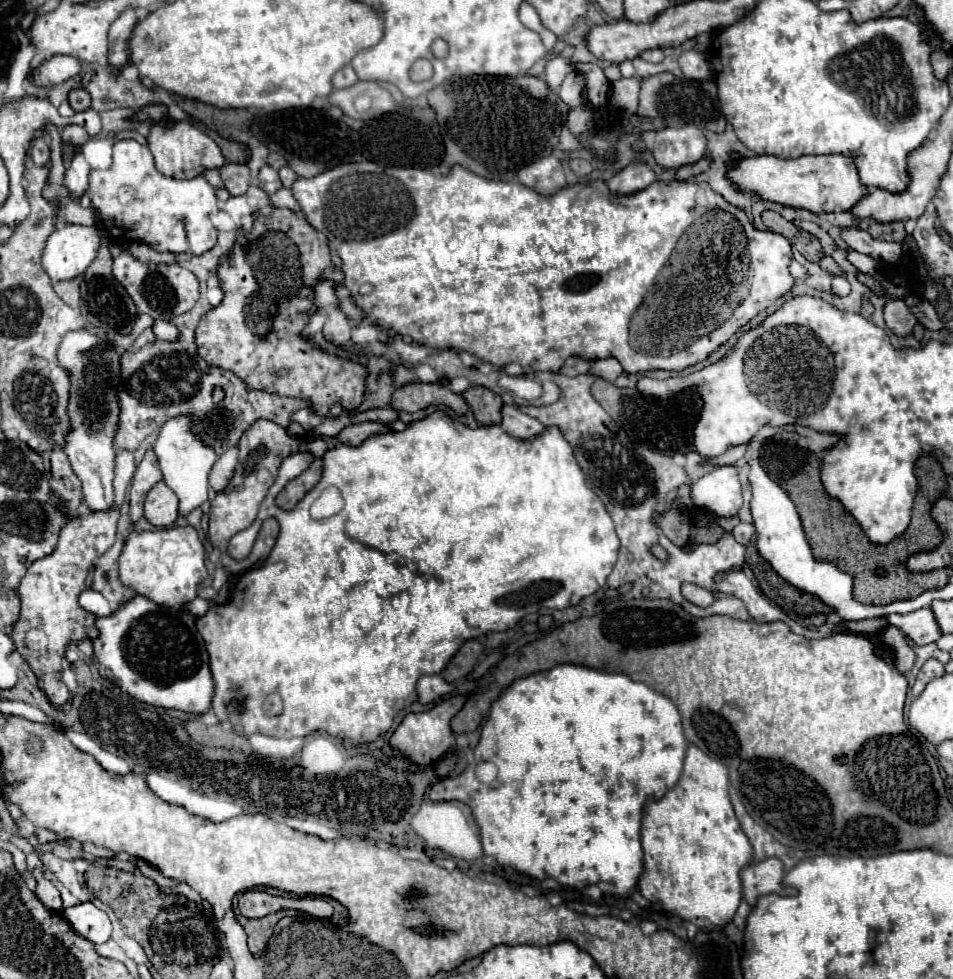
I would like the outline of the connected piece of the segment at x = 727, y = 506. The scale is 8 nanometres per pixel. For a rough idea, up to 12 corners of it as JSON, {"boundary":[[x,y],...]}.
{"boundary":[[738,467],[692,483],[696,507],[734,517],[742,507]]}

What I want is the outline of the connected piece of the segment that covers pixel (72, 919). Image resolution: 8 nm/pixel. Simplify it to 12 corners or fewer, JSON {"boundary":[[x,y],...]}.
{"boundary":[[92,903],[64,909],[78,935],[104,943],[112,935],[108,915]]}

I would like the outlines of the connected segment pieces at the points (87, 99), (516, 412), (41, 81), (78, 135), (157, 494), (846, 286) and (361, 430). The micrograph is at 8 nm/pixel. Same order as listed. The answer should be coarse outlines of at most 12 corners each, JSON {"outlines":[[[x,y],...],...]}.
{"outlines":[[[82,88],[73,89],[68,101],[75,112],[89,109],[91,96]],[[504,405],[500,427],[522,441],[544,431],[538,419]],[[56,55],[38,67],[36,85],[54,85],[78,75],[80,61]],[[78,125],[62,129],[62,141],[82,147],[90,135]],[[156,483],[144,501],[144,517],[170,527],[178,517],[178,497]],[[843,276],[832,280],[832,292],[846,296],[851,286]],[[348,425],[338,441],[360,445],[372,435],[370,425]]]}

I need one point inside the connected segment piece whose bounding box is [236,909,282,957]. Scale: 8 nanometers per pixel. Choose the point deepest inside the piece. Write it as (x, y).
(258, 930)

